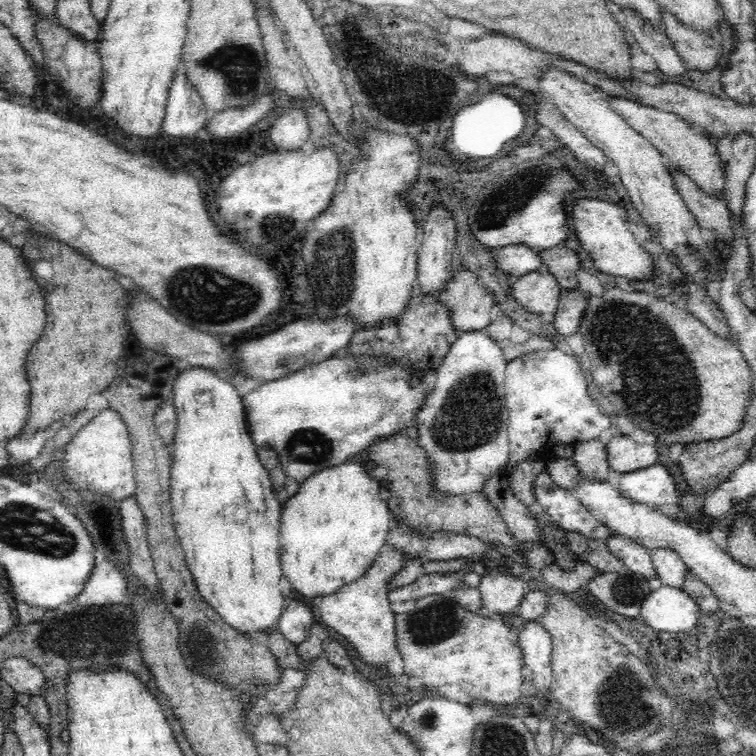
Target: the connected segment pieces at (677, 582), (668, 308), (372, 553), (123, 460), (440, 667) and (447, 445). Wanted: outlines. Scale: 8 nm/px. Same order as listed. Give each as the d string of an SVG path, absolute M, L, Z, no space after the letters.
M666 545L652 547L650 552L662 583L674 588L680 588L687 566L678 552Z
M615 284L601 297L590 296L580 332L584 334L590 372L600 392L606 394L620 414L634 416L638 428L654 434L659 444L724 439L744 424L755 396L752 365L735 340L712 331L694 313L682 311L658 295L626 290L623 284Z
M364 454L358 456L358 460L346 458L338 464L312 472L300 484L300 489L283 504L280 554L283 575L290 581L294 592L310 599L334 592L340 584L360 576L373 563L386 545L393 512L388 501L382 500L382 490L387 487L387 482L374 476L374 464Z
M115 408L102 409L68 442L65 470L77 484L89 484L95 490L112 494L120 500L136 492L135 463L132 439L124 417Z
M441 594L423 596L414 608L396 616L397 649L405 662L404 673L423 679L427 688L438 688L442 696L470 704L472 698L480 698L494 704L512 704L524 701L524 651L520 643L510 636L507 617L480 616L470 609L460 606L456 600Z
M486 327L460 331L440 366L436 366L436 387L428 404L418 415L420 431L418 443L430 453L437 464L437 486L444 491L459 493L483 490L484 478L500 468L506 468L509 457L509 410L505 403L503 385L507 361L503 357L504 344L492 336Z

